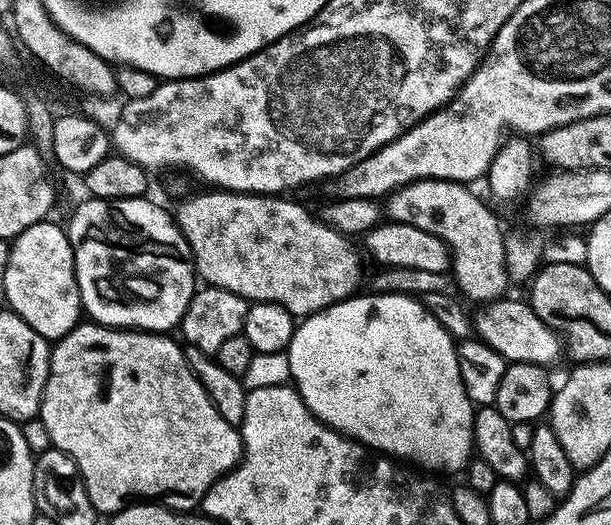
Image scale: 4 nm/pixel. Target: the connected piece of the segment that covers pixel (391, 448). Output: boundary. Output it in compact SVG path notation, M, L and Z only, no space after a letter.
M362 294L349 297L343 302L334 302L329 308L318 310L316 314L307 315L296 325L295 334L291 337L291 343L288 344L285 351L289 356L291 382L313 412L313 416L317 416L326 426L332 426L346 438L353 438L360 442L368 450L382 452L392 459L414 464L427 472L439 472L435 470L462 471L473 457L475 444L473 420L476 407L469 400L469 396L465 392L465 384L461 380L461 368L457 364L457 352L455 351L457 345L455 338L438 322L437 316L426 309L418 297L410 298L407 294Z

